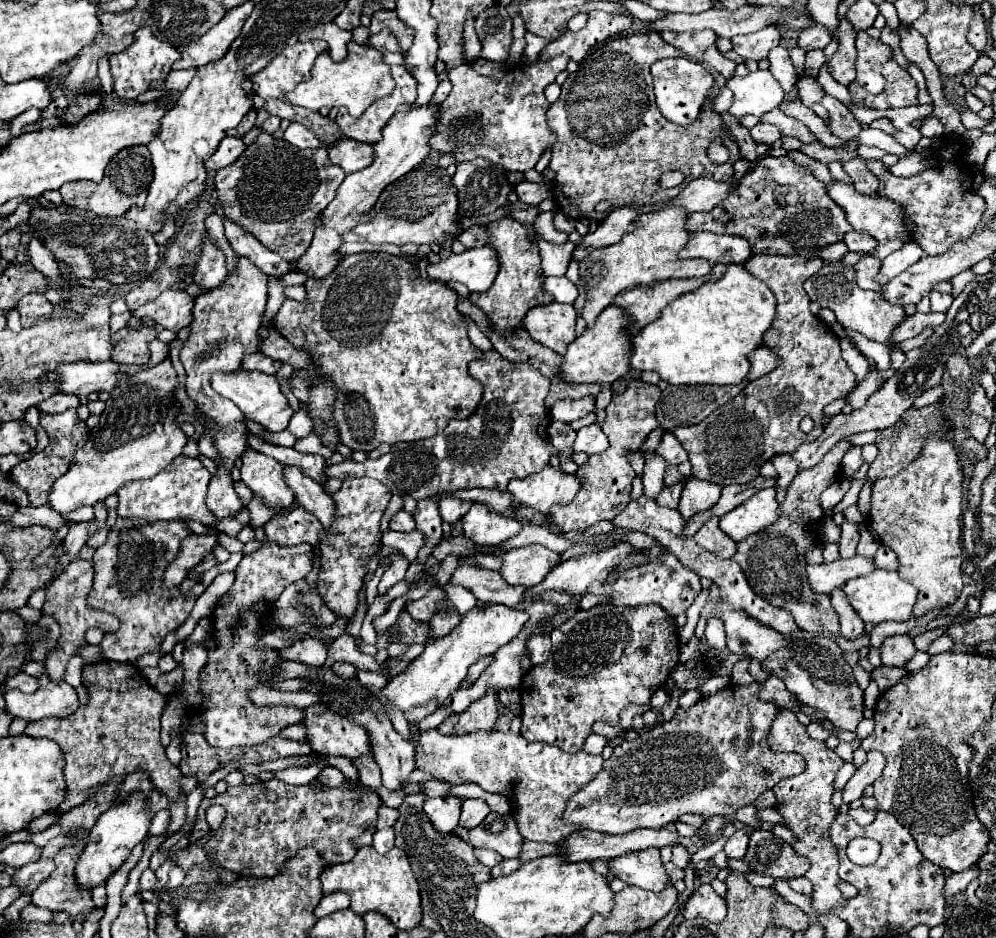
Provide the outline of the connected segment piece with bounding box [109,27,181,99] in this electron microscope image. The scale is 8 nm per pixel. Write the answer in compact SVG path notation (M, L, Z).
M141 27L139 31L135 31L135 43L129 45L123 53L117 55L109 55L109 63L111 63L111 75L115 81L115 93L121 99L135 99L139 93L147 91L149 83L155 79L165 79L171 71L171 65L179 59L179 51L173 49L169 43L163 43L161 39L157 39L151 29Z

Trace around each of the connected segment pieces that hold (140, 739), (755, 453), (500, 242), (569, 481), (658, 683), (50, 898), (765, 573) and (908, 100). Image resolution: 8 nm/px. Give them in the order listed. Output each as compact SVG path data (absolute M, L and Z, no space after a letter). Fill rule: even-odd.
M107 659L85 663L81 679L89 695L85 705L65 719L41 719L25 729L29 737L47 737L59 743L65 757L67 795L73 791L97 793L113 777L145 771L153 787L169 799L169 805L183 799L181 781L185 775L167 759L159 741L159 717L165 707L165 695L157 693L141 671L137 679L137 667Z
M753 255L745 263L745 269L755 279L763 281L777 299L775 319L773 319L769 331L763 335L763 345L775 353L775 357L779 359L779 365L771 373L767 373L755 381L749 381L749 385L735 399L731 399L723 407L715 409L701 423L687 425L687 427L675 427L675 431L671 431L681 441L683 449L689 453L693 477L713 481L721 487L725 487L729 483L747 483L747 481L755 479L759 475L759 467L765 461L769 461L781 453L793 453L801 443L817 439L823 433L823 425L821 425L823 409L831 401L835 401L855 389L855 375L853 375L851 367L845 363L845 359L841 357L839 337L831 331L831 327L827 323L819 321L809 311L809 297L803 289L803 283L811 277L811 273L817 273L821 269L821 265L823 265L823 259L811 261L811 259L803 259L803 257L775 257L775 255ZM803 417L811 417L815 421L815 427L809 435L801 433L801 429L799 429L799 421Z
M511 215L501 217L497 221L491 221L485 225L485 231L489 235L489 241L485 245L493 247L497 257L499 257L499 273L495 277L495 283L491 285L489 291L485 293L471 293L469 301L477 305L487 321L489 327L501 335L501 337L511 337L515 335L517 329L523 329L523 317L531 307L537 307L539 303L549 303L551 295L543 291L543 269L541 269L541 259L539 259L539 235L529 239L527 227L523 223L517 223Z
M547 465L543 471L529 475L527 479L511 479L507 491L511 491L517 507L531 507L549 515L553 505L571 503L579 491L579 479Z
M595 605L589 611L579 609L569 621L553 629L549 635L553 643L549 659L541 665L533 665L531 671L525 673L519 689L523 703L521 735L527 741L549 743L567 753L577 753L583 749L585 739L591 735L593 721L601 719L615 727L619 725L619 713L629 705L649 705L651 695L667 683L669 675L679 665L679 635L675 617L655 605Z
M85 839L75 841L69 847L63 847L55 857L57 869L33 891L31 903L37 907L45 907L51 911L67 911L71 917L87 915L93 909L91 893L81 893L75 887L75 863L79 853L85 847Z
M839 441L815 467L799 471L787 489L785 501L779 507L781 509L779 519L771 527L765 529L767 535L757 535L759 539L747 537L739 541L737 553L733 555L733 559L741 565L753 591L759 597L771 601L775 607L791 611L795 617L795 623L809 633L831 633L831 635L839 633L839 619L829 601L829 595L815 593L809 587L807 573L805 573L807 561L803 555L805 555L805 549L817 543L819 525L813 525L813 523L823 517L819 495L823 489L827 489L829 485L833 485L840 479L837 477L841 471L843 455L847 453L849 447L851 447L849 441ZM815 527L817 527L817 535L813 535Z
M889 59L883 65L883 77L885 77L885 89L879 95L867 93L857 81L853 81L849 85L849 93L853 97L853 103L877 110L919 105L917 83L913 81L913 77L903 67L897 65L895 59Z

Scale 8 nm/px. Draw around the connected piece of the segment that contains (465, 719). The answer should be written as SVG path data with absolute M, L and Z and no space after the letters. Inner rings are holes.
M487 691L487 695L483 695L483 699L471 703L471 707L467 711L447 717L441 723L439 731L443 735L467 735L467 733L475 733L481 729L491 731L495 721L497 721L495 693Z

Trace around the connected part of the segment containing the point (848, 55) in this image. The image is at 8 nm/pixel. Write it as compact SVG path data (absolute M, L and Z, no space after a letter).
M847 19L839 21L837 31L839 31L839 49L827 65L829 65L829 71L835 77L835 81L849 85L855 79L855 59L857 59L855 35L857 33L853 31L853 27Z

